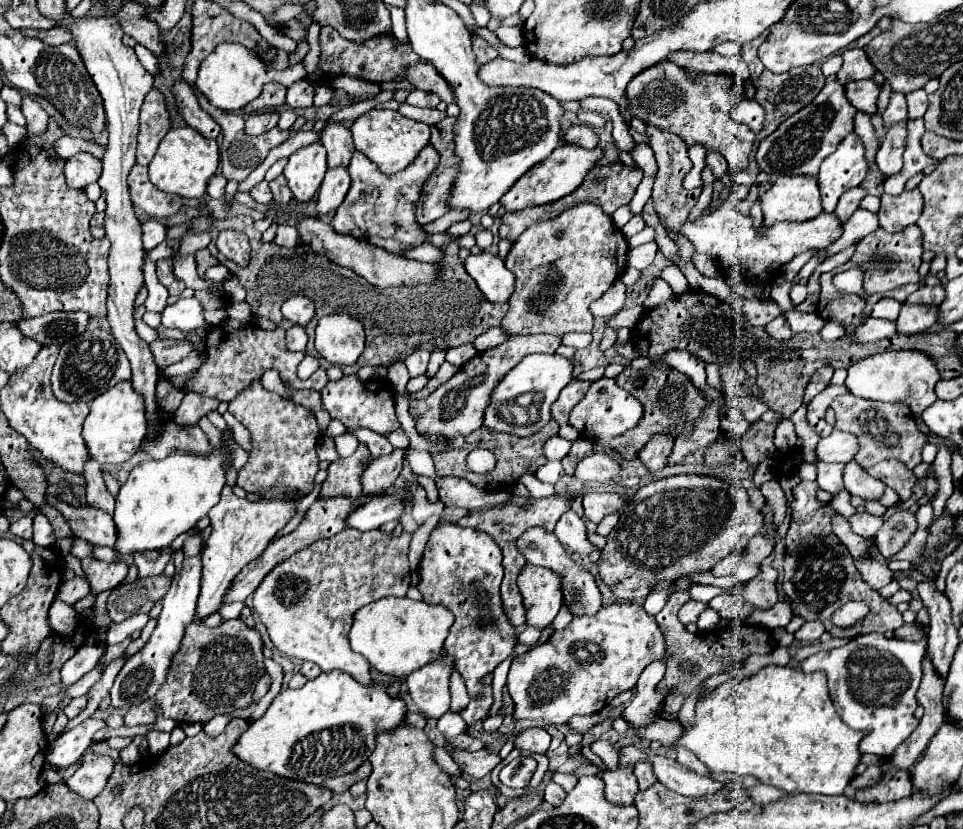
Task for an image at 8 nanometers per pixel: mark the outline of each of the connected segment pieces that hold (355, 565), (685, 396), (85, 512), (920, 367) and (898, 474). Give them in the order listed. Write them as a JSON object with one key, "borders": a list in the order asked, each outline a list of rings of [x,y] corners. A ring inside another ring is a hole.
{"borders":[[[[345,529],[323,543],[315,543],[315,547],[307,547],[307,551],[299,551],[299,555],[293,555],[281,567],[275,567],[275,571],[271,571],[271,575],[267,575],[267,579],[263,579],[263,583],[255,591],[255,613],[259,615],[261,623],[267,627],[269,637],[273,645],[279,649],[279,653],[303,661],[313,661],[323,671],[333,671],[333,669],[345,671],[363,685],[375,683],[375,679],[371,677],[371,665],[367,663],[367,659],[363,659],[359,653],[355,653],[349,647],[347,633],[353,625],[355,613],[363,605],[391,595],[393,597],[407,595],[407,589],[411,585],[411,577],[407,577],[411,573],[409,559],[407,559],[409,541],[411,541],[411,533],[407,531],[389,537],[379,529],[367,533]]],[[[625,367],[623,373],[619,375],[619,387],[627,389],[635,399],[643,403],[643,417],[639,419],[637,427],[629,429],[627,433],[611,439],[611,441],[593,441],[593,445],[609,447],[613,449],[621,459],[631,461],[633,457],[639,455],[641,447],[647,445],[647,441],[657,435],[657,433],[667,433],[673,435],[675,439],[683,433],[693,431],[693,423],[701,417],[701,411],[707,407],[705,395],[691,383],[691,379],[677,369],[659,369],[659,367],[649,367],[649,369],[639,369],[633,371],[631,367]]],[[[51,499],[49,503],[65,515],[75,537],[87,539],[91,545],[103,545],[103,547],[111,547],[111,543],[115,543],[115,527],[111,523],[109,513],[89,505],[73,507],[55,499]],[[105,539],[107,539],[107,545],[105,545]]],[[[885,351],[871,357],[865,357],[847,369],[845,387],[851,395],[861,399],[875,399],[887,403],[903,403],[911,409],[911,414],[919,424],[922,433],[934,435],[925,425],[921,415],[937,397],[935,397],[935,383],[939,381],[937,367],[919,355],[919,351]]],[[[887,459],[877,463],[875,467],[869,469],[869,475],[881,479],[899,495],[902,501],[909,500],[913,485],[917,483],[913,471],[907,471],[907,467],[903,467],[903,463],[899,463],[897,459]]]]}

